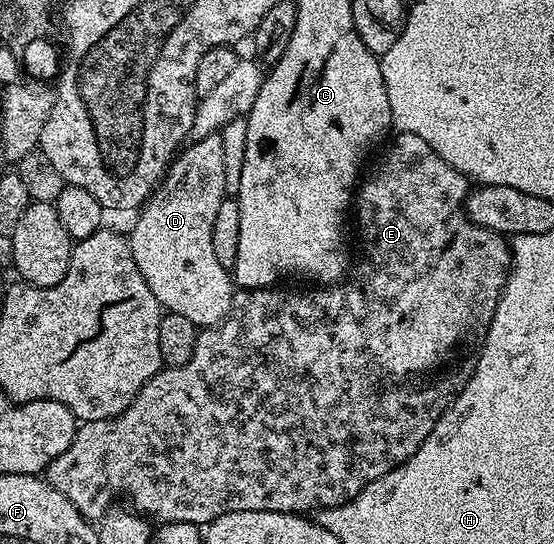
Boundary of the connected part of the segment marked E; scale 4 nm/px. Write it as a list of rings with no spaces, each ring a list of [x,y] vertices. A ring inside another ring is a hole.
[[[397,132],[396,138],[392,141],[392,146],[384,153],[384,158],[376,165],[376,170],[365,176],[359,182],[358,188],[354,193],[354,213],[356,209],[356,225],[360,228],[360,241],[364,244],[364,258],[360,261],[360,270],[356,273],[356,278],[345,280],[343,283],[329,285],[327,287],[308,287],[312,289],[280,289],[281,287],[269,287],[267,289],[240,289],[232,294],[232,306],[227,317],[220,322],[219,325],[204,327],[196,334],[196,342],[194,343],[194,351],[189,361],[182,363],[180,366],[171,366],[161,368],[159,373],[155,373],[149,381],[142,387],[142,391],[135,397],[126,407],[126,411],[122,411],[117,417],[110,419],[98,419],[97,421],[85,421],[79,426],[74,435],[74,439],[70,443],[70,447],[66,447],[66,451],[62,451],[62,455],[58,455],[47,467],[46,480],[49,485],[53,485],[62,495],[66,495],[66,499],[70,499],[70,503],[74,503],[74,507],[78,507],[78,511],[83,517],[87,517],[89,521],[96,523],[105,513],[109,512],[112,500],[119,493],[125,493],[132,500],[131,508],[135,512],[143,515],[145,518],[153,519],[157,517],[157,522],[167,523],[170,521],[185,521],[191,525],[207,526],[209,521],[218,519],[227,513],[234,511],[274,511],[275,513],[299,513],[301,515],[311,514],[313,511],[321,509],[333,509],[339,505],[346,504],[350,499],[358,496],[368,484],[374,479],[378,479],[382,475],[386,475],[392,469],[397,469],[403,465],[405,461],[410,459],[410,455],[414,455],[414,451],[418,451],[420,444],[426,439],[426,435],[430,435],[430,431],[434,431],[434,427],[438,423],[438,419],[442,416],[448,406],[452,404],[455,397],[464,389],[464,384],[470,379],[473,364],[480,352],[480,346],[488,337],[488,328],[494,319],[494,311],[500,302],[500,296],[504,293],[504,285],[508,282],[508,270],[512,263],[512,251],[509,242],[506,240],[505,234],[495,233],[486,227],[480,227],[478,223],[474,223],[469,219],[468,214],[464,211],[464,201],[470,192],[469,178],[460,173],[453,165],[446,163],[446,159],[442,159],[430,147],[430,143],[426,143],[426,139],[421,139],[419,135],[413,133]]]

